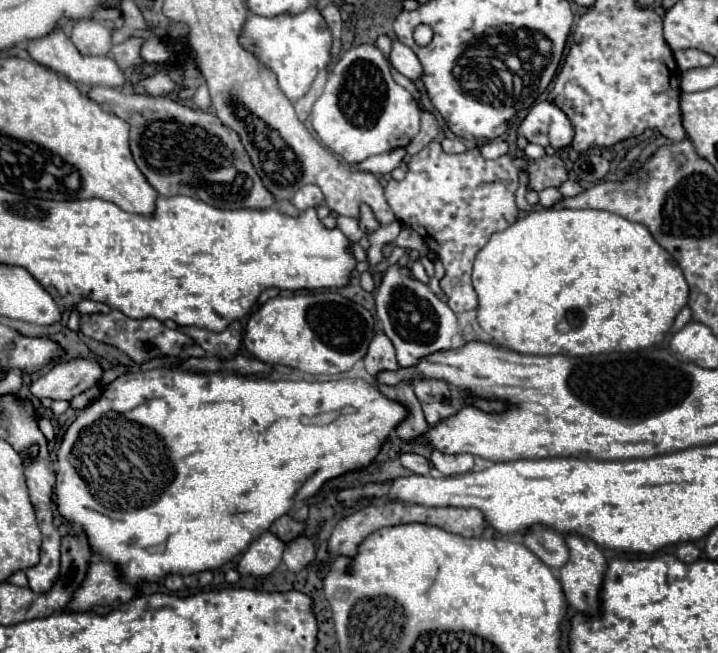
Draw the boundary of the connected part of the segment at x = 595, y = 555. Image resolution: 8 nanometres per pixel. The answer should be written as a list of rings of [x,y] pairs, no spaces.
[[[567,535],[565,541],[567,541],[567,547],[571,551],[567,565],[559,571],[559,579],[563,585],[565,597],[575,611],[579,611],[587,617],[595,617],[595,615],[599,615],[599,607],[601,607],[599,593],[601,593],[601,581],[603,581],[605,569],[607,569],[607,559],[601,553],[601,549],[593,541],[589,541],[587,537]]]

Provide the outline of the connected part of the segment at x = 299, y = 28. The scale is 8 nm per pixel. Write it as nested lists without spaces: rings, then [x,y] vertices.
[[[309,7],[299,15],[277,15],[271,19],[249,15],[241,29],[239,45],[245,51],[253,53],[253,57],[257,57],[263,67],[271,69],[277,75],[279,89],[291,103],[295,103],[309,91],[315,75],[329,63],[331,31],[327,29],[325,19],[315,7]]]

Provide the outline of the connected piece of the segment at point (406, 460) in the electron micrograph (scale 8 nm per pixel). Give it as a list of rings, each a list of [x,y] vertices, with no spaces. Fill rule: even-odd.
[[[415,453],[401,455],[401,465],[407,467],[411,473],[417,473],[417,475],[427,475],[431,471],[429,459],[425,459],[421,455],[415,455]]]

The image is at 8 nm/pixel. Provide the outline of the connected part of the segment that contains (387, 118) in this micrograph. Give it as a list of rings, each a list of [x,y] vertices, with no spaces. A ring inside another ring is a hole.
[[[355,45],[343,53],[327,77],[323,95],[311,111],[311,125],[321,143],[347,163],[407,147],[419,133],[419,107],[413,95],[393,81],[383,53],[373,45]]]

